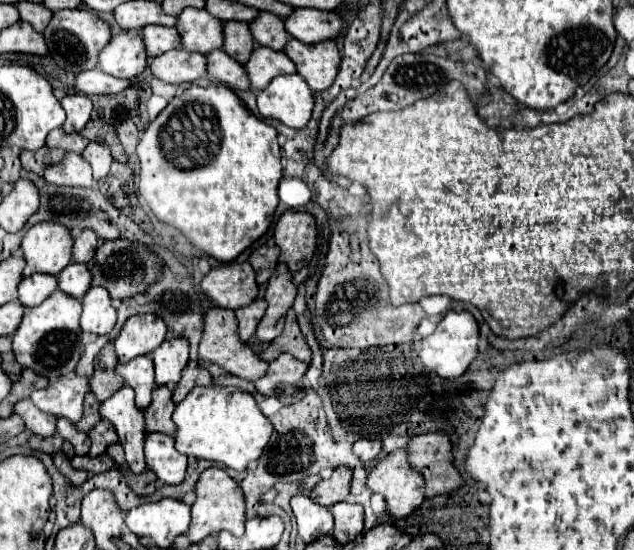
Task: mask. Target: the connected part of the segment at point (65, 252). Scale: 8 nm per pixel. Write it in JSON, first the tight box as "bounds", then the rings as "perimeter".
{"bounds":[21,221,73,277],"perimeter":[[[43,221],[27,231],[21,249],[27,259],[25,277],[33,273],[57,275],[73,259],[73,237],[61,223]]]}

